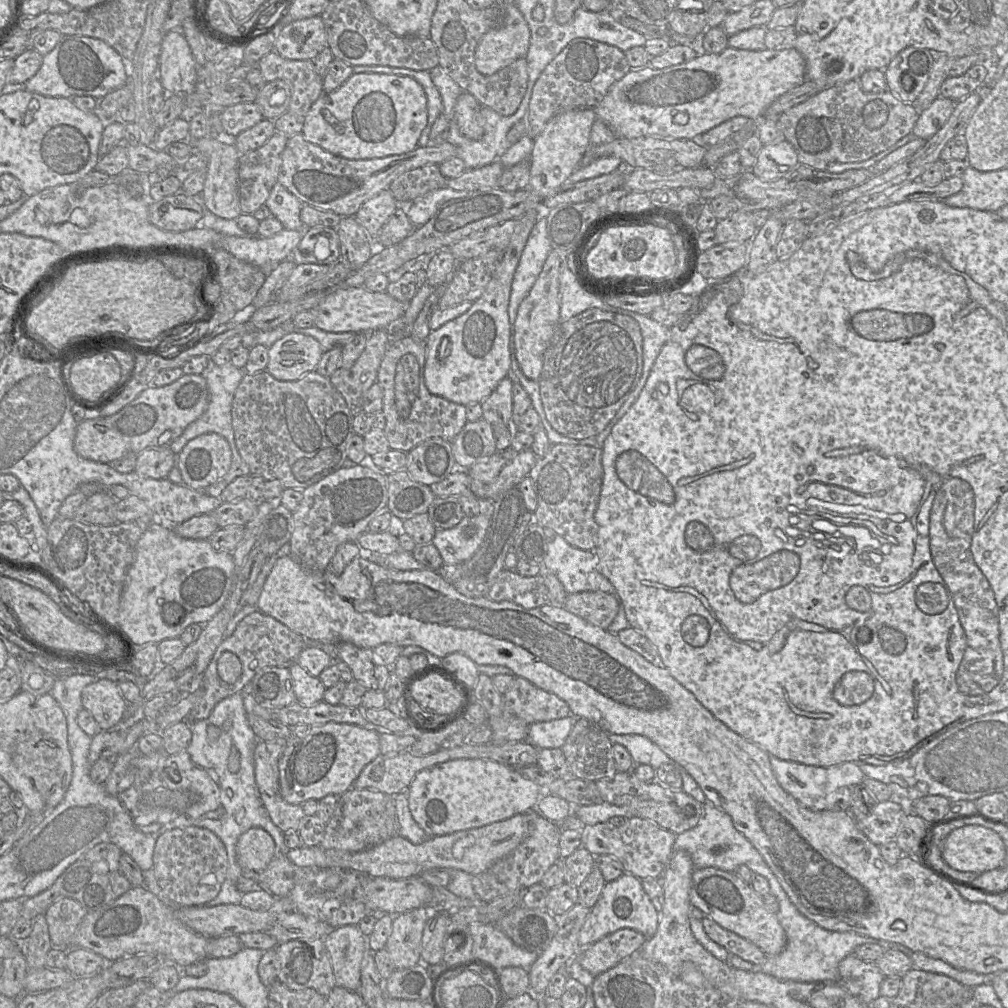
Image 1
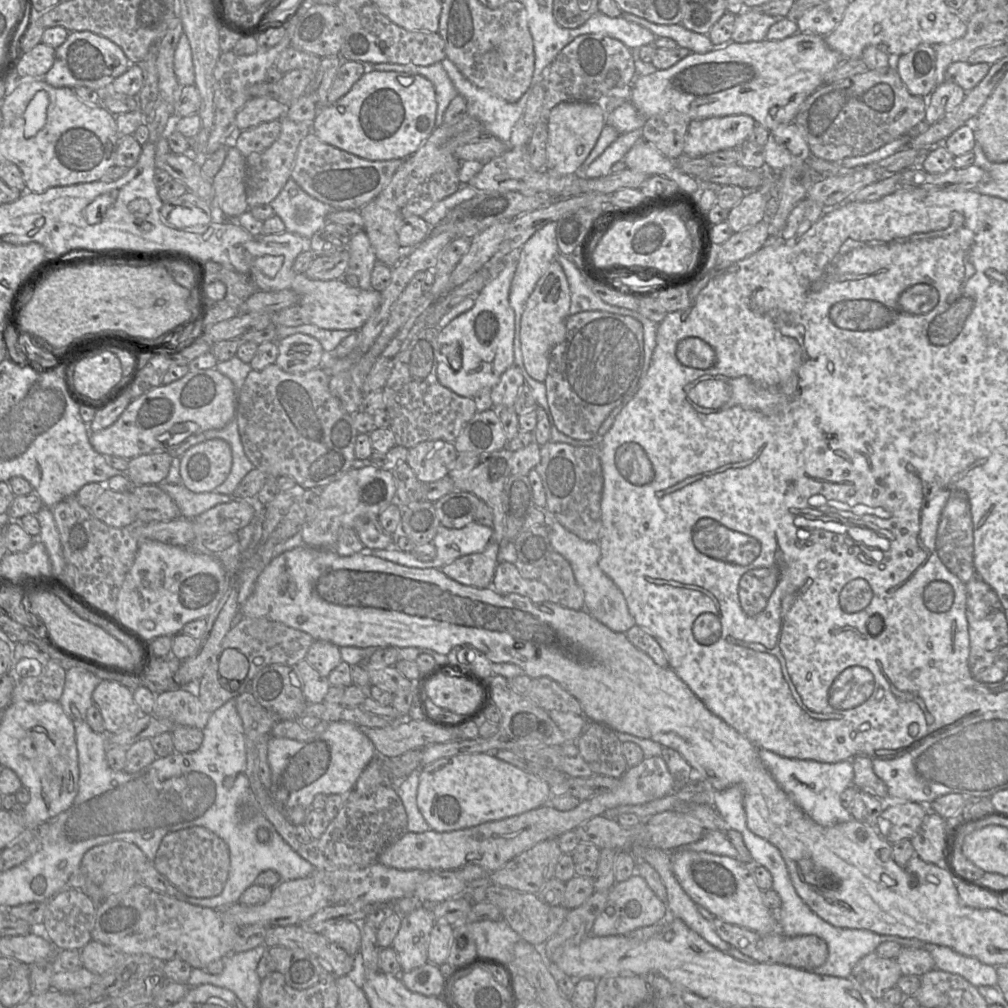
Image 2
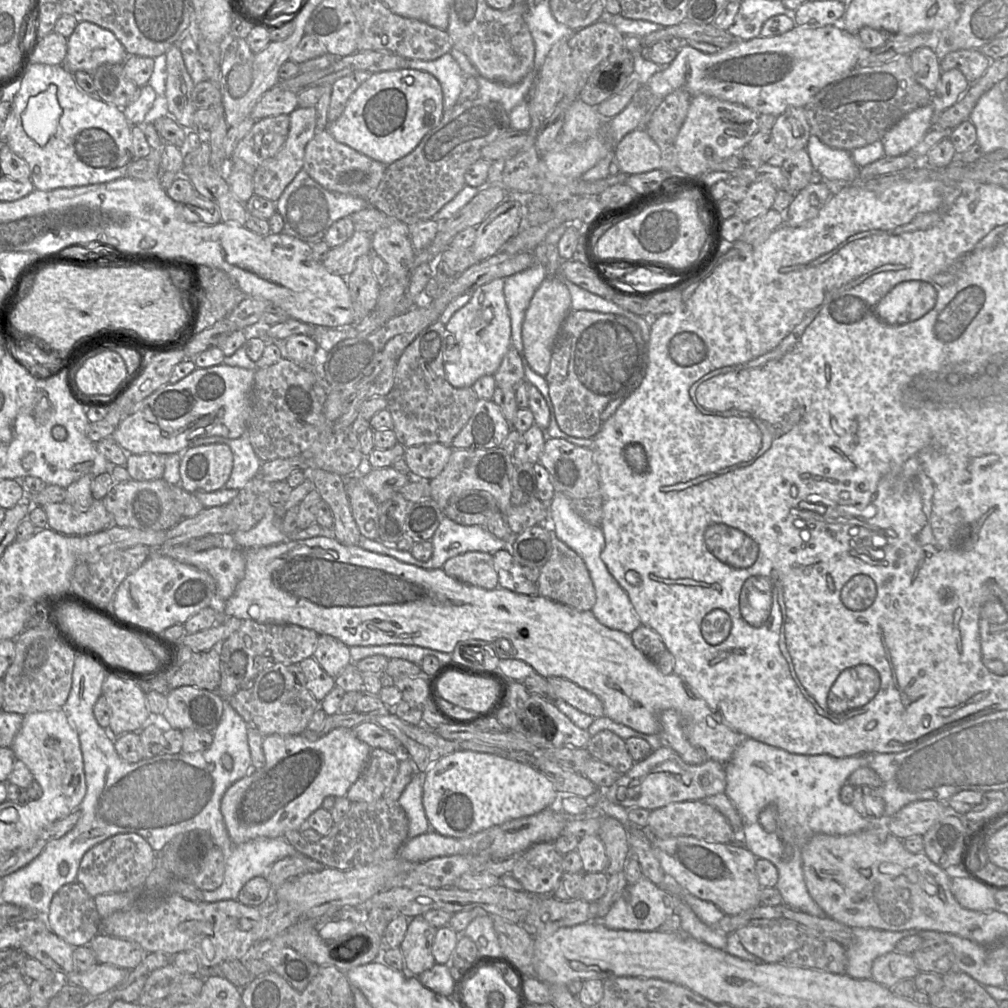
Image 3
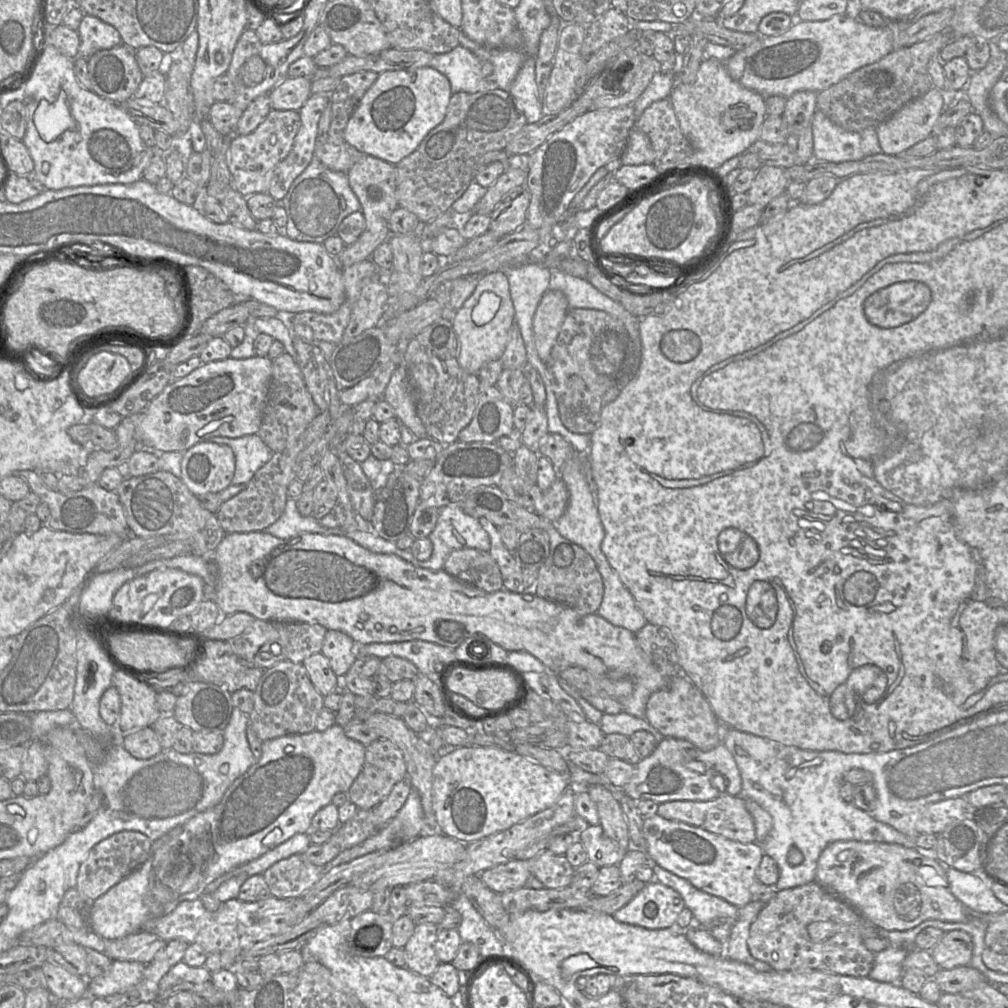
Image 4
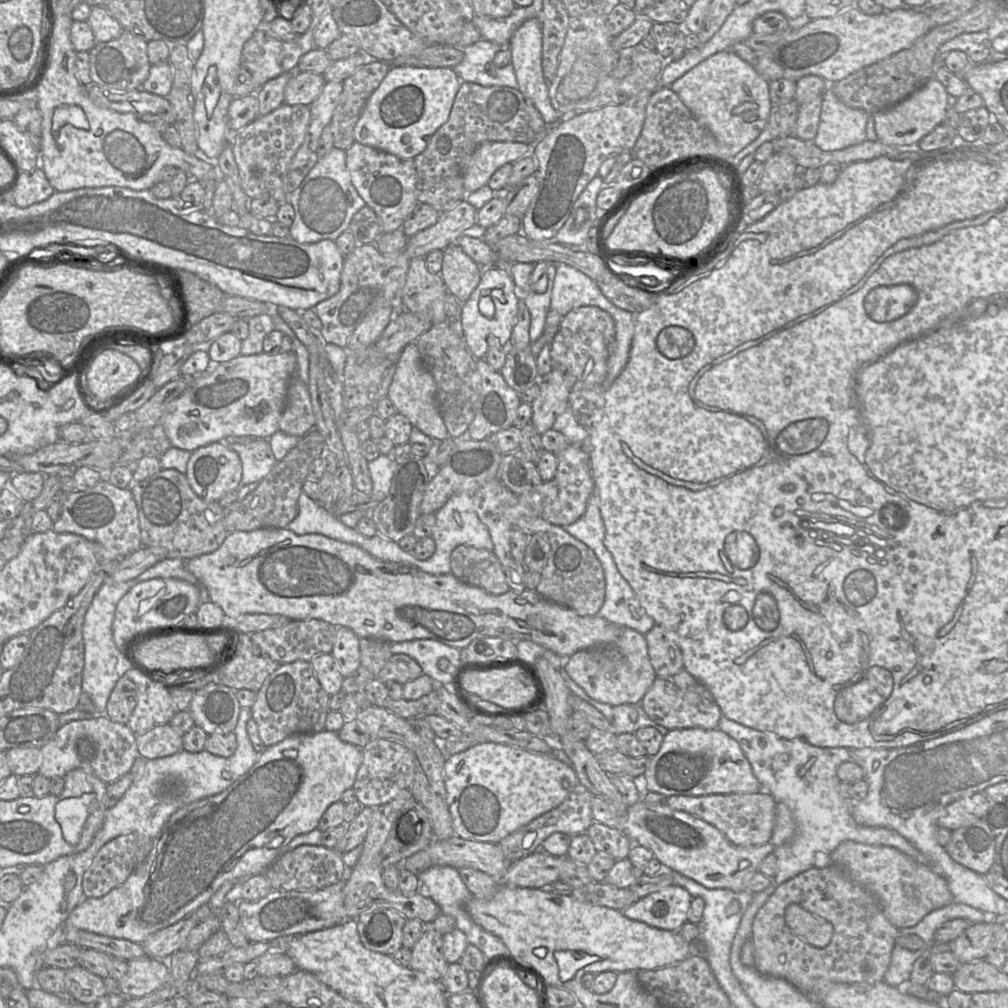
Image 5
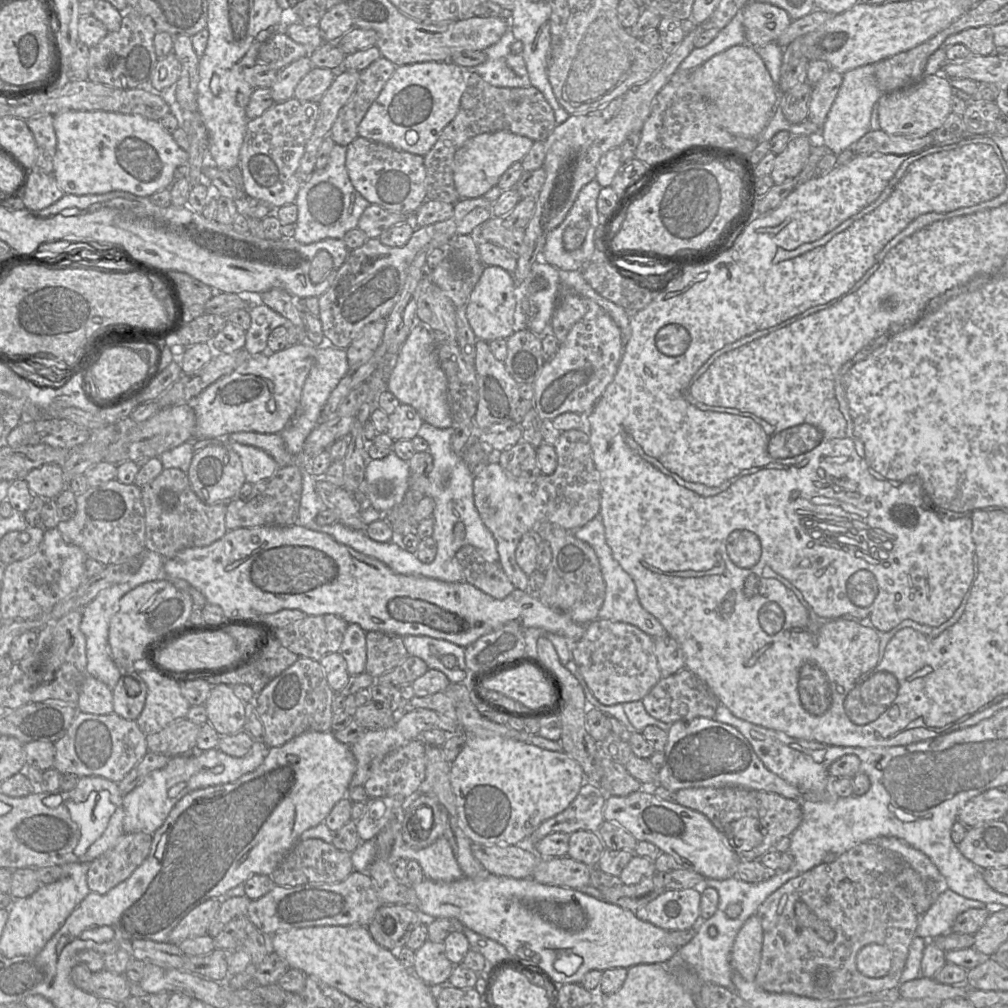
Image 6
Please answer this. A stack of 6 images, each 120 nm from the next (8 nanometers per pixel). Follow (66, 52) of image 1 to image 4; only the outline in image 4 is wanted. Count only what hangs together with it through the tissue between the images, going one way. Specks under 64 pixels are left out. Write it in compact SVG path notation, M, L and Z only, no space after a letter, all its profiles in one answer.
M84 15L77 31L80 37L77 57L88 59L100 50L122 44L121 35L116 28L92 15Z

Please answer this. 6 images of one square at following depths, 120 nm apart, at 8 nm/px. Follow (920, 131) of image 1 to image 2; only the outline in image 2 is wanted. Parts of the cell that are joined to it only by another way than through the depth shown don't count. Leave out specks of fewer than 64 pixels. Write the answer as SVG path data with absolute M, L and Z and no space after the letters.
M951 82L937 85L927 97L924 122L932 125L952 112L964 99L966 91Z

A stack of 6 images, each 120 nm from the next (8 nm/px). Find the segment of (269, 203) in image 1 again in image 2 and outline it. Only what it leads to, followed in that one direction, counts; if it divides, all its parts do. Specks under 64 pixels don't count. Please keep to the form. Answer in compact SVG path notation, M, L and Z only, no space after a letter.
M292 178L286 182L270 206L284 223L286 231L304 240L309 240L324 227L331 211L339 210L308 195Z

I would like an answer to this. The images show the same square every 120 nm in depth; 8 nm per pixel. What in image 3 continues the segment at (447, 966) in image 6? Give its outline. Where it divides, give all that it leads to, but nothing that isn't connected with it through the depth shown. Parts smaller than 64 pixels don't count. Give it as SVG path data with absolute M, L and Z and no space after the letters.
M422 916L408 919L408 928L399 948L403 955L404 967L418 977L436 963L432 954L432 944L437 928Z

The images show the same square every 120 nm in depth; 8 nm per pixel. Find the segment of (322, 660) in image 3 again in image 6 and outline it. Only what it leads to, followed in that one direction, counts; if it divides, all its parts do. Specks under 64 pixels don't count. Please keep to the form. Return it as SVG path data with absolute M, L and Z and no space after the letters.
M348 624L339 652L347 663L350 676L363 673L367 661L366 631L358 624Z

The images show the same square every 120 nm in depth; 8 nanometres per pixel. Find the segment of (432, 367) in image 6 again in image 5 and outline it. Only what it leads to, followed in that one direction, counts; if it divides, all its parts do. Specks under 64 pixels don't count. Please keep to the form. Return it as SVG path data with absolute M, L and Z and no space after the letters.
M415 342L408 344L400 353L396 371L387 397L394 404L397 413L408 418L410 423L435 440L449 437L436 401L436 383L431 373L423 366Z

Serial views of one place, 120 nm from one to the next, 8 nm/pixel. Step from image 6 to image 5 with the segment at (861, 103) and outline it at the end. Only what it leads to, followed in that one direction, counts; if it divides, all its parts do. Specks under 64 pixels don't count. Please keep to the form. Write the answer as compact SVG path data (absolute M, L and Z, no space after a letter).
M828 85L823 93L822 108L818 131L813 142L823 151L842 150L852 145L857 145L867 140L866 125L870 114L861 109L855 109L842 103Z

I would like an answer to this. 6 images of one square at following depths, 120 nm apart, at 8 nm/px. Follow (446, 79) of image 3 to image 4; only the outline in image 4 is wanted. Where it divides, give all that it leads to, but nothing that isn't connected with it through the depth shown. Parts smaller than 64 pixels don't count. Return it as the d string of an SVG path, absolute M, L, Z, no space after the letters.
M458 45L451 51L435 55L429 67L442 73L450 82L452 93L496 89L496 84L482 76L483 62L471 51Z

